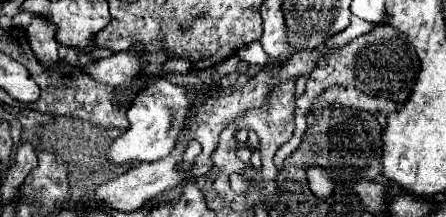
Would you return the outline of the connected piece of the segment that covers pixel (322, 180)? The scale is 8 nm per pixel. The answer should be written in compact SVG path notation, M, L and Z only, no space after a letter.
M308 166L306 178L308 178L308 186L316 198L330 198L336 190L336 180L328 178L328 174L324 172L322 166Z

